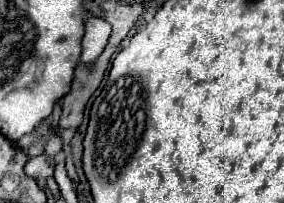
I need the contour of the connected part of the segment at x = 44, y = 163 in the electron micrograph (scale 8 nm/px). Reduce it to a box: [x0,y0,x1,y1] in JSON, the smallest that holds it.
[24,155,54,179]

